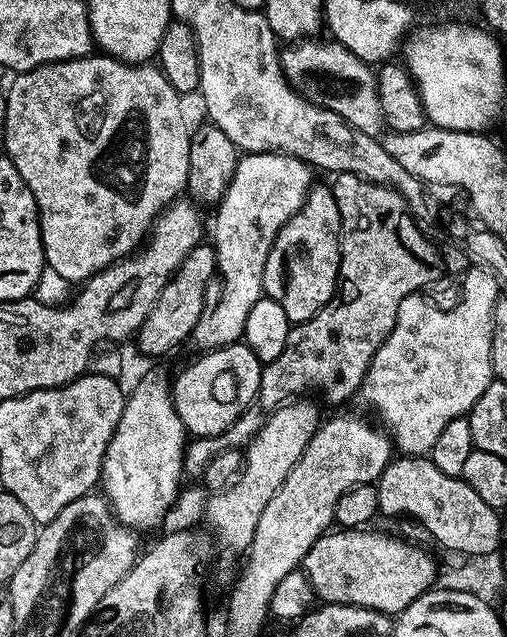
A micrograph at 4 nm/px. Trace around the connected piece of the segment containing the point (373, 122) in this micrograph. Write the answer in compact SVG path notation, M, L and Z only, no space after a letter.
M333 39L319 40L297 41L288 44L287 49L284 48L280 52L279 62L285 79L306 101L341 115L341 119L357 127L357 131L365 131L365 135L379 137L384 132L385 126L376 70L367 62L357 59L353 51L338 45Z

